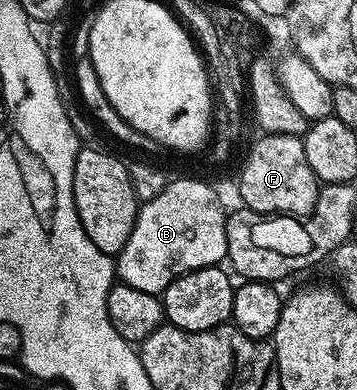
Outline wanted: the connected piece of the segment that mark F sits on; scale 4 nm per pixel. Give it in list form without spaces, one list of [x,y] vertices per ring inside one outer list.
[[[298,135],[259,136],[261,139],[248,151],[248,164],[238,176],[240,202],[249,211],[269,217],[274,215],[291,215],[308,217],[317,210],[320,201],[321,182],[314,169],[306,161],[304,141]]]

